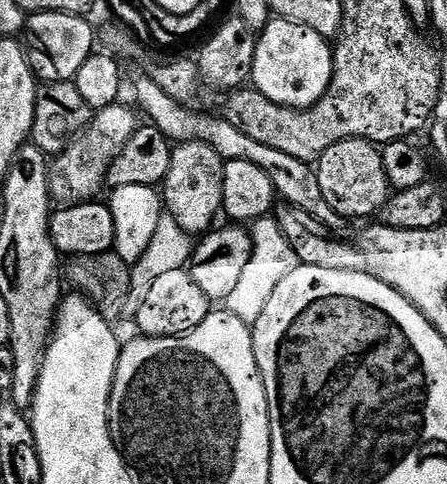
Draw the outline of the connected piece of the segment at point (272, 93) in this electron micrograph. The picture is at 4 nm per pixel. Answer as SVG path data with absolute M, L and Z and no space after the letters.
M273 19L257 37L251 58L252 88L275 103L304 109L320 101L329 89L333 78L333 55L330 42L319 35L319 31L294 21Z

